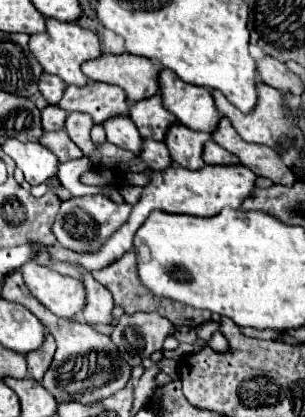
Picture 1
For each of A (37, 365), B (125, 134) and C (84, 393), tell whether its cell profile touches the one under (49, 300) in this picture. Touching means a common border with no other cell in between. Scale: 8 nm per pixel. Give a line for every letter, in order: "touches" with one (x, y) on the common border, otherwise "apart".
A: apart
B: apart
C: touches (41, 302)

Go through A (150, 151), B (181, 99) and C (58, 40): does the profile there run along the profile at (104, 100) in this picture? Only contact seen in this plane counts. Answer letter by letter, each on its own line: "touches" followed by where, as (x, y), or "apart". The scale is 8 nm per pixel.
A: apart
B: apart
C: touches (78, 85)

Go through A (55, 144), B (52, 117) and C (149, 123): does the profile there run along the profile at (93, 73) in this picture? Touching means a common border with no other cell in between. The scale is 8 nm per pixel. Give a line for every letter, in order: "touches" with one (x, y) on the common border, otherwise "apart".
A: apart
B: apart
C: touches (143, 99)

